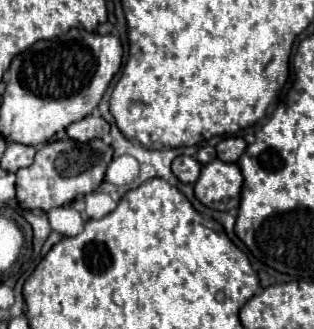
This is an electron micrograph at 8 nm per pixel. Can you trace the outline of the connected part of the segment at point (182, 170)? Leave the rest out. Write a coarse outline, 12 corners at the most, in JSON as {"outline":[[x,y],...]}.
{"outline":[[180,155],[172,171],[182,183],[194,183],[202,165],[194,157]]}

